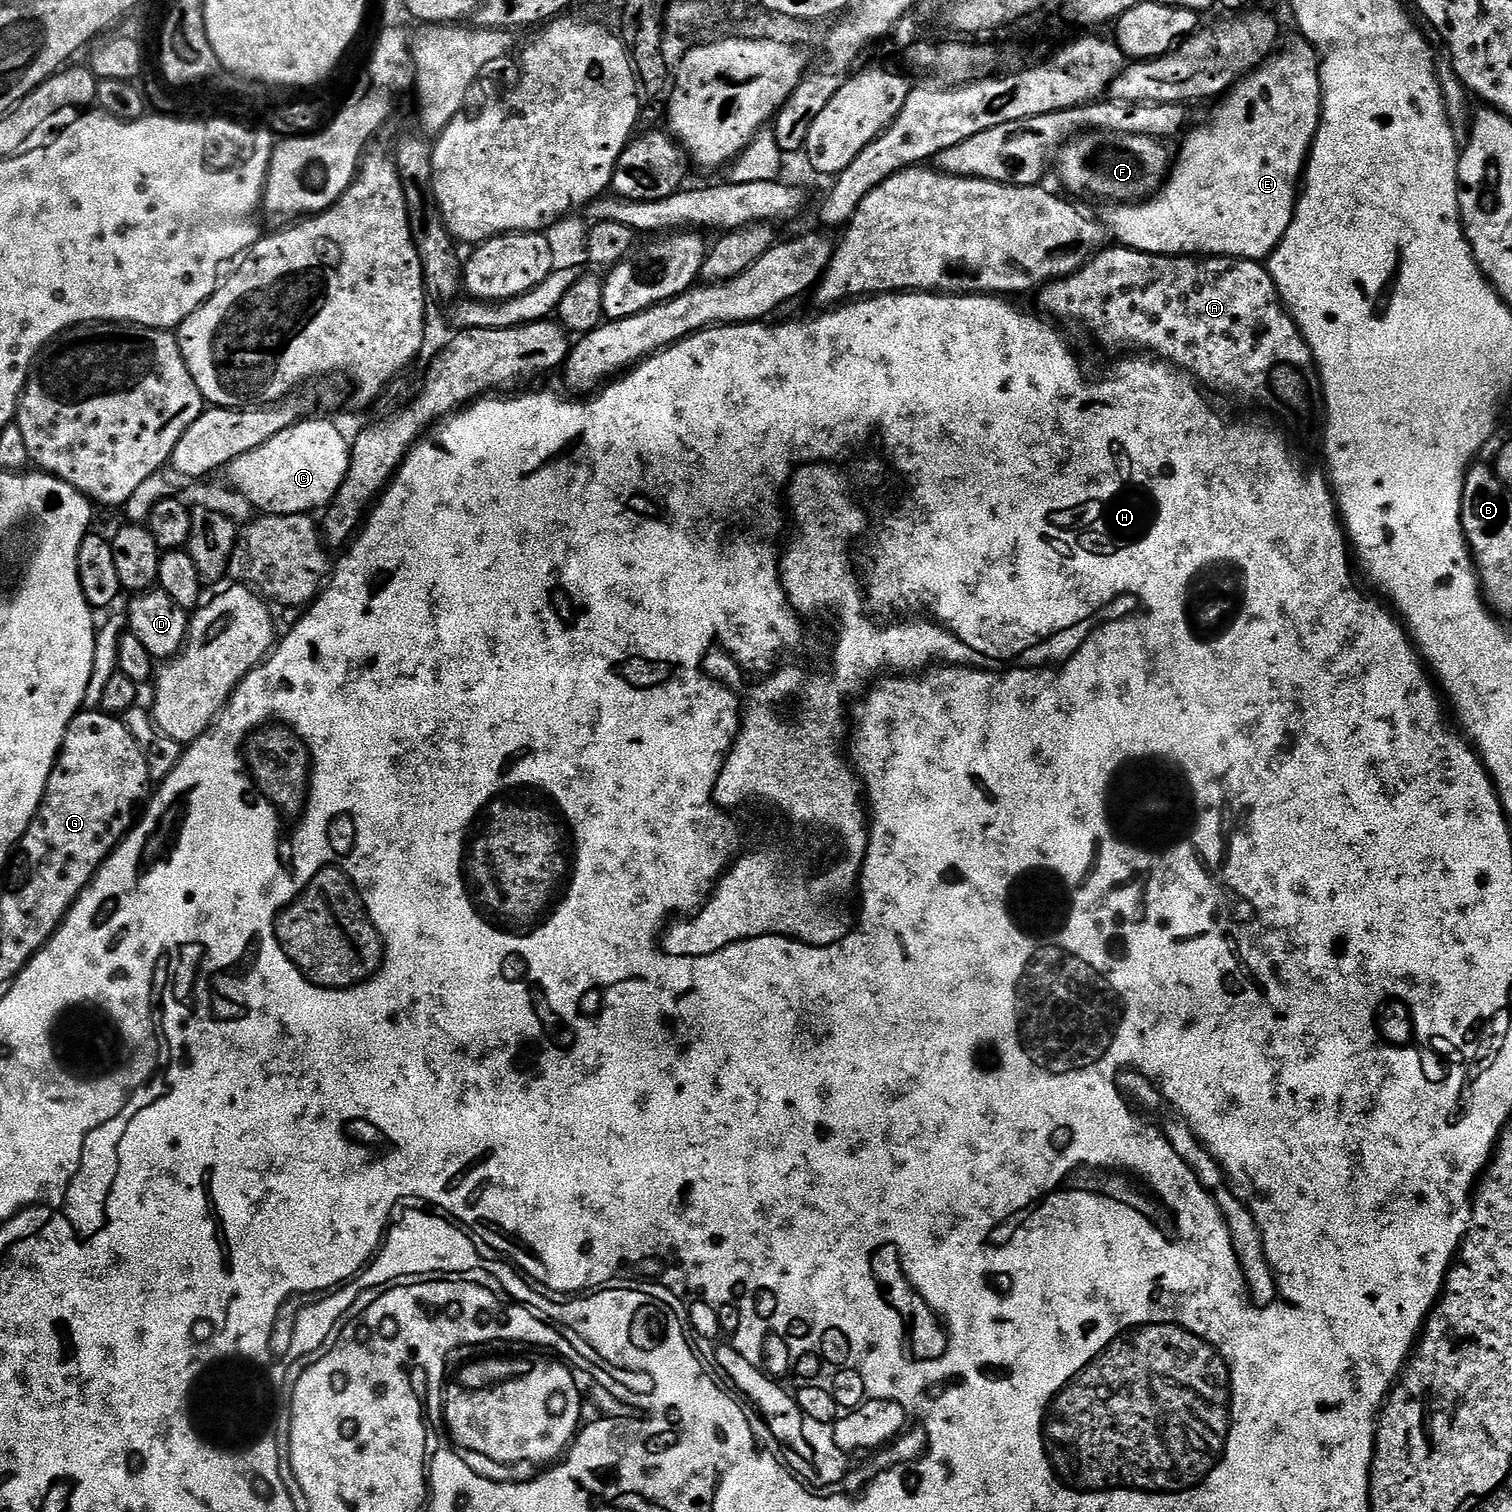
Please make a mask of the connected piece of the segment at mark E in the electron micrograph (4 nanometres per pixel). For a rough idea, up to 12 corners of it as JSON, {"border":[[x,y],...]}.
{"border":[[1292,44],[1098,216],[1155,256],[1267,261],[1320,125]]}

